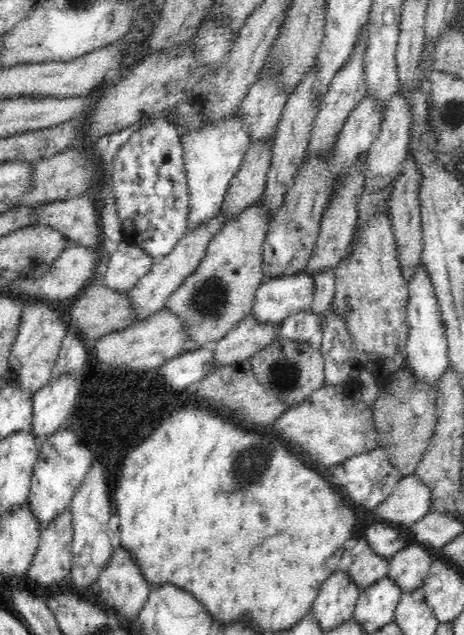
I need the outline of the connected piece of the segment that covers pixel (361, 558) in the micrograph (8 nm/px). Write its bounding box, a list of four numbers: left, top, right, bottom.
[349,536,389,591]

